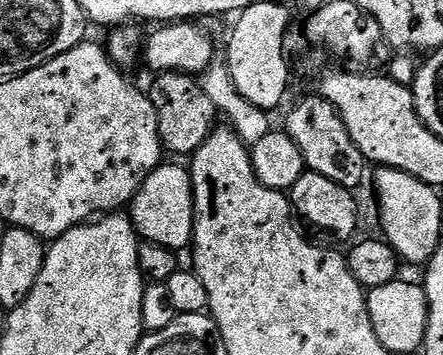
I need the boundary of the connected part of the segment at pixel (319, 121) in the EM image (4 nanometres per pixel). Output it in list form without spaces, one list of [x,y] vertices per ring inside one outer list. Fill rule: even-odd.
[[[322,94],[307,96],[287,116],[285,131],[293,142],[297,142],[297,150],[305,158],[310,171],[321,174],[325,178],[333,178],[341,186],[352,190],[358,189],[363,179],[368,179],[369,162],[357,150],[357,142],[349,138],[349,130],[345,130],[345,122],[341,122],[341,114]]]

